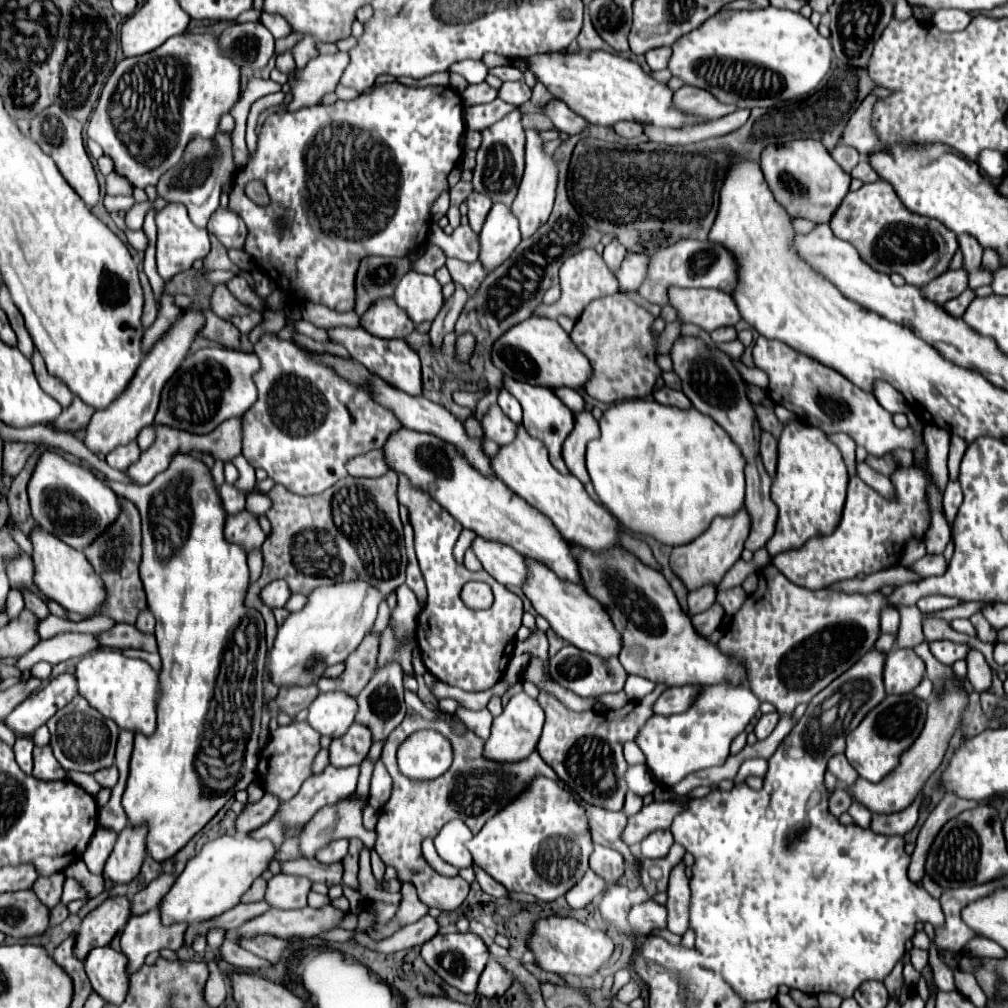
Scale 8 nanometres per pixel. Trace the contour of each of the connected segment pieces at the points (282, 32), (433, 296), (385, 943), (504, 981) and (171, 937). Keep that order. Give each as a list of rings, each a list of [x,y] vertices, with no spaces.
[[[262,14],[262,24],[274,34],[274,38],[284,38],[284,36],[290,34],[290,26],[286,26],[286,20],[284,18]]]
[[[410,270],[398,284],[394,300],[402,306],[414,324],[432,322],[444,306],[442,286],[430,274]]]
[[[426,914],[424,918],[420,918],[416,924],[410,924],[406,928],[402,928],[400,932],[396,932],[394,936],[382,940],[382,942],[374,942],[364,930],[356,930],[356,940],[370,948],[370,950],[376,950],[376,952],[384,952],[384,954],[390,954],[390,952],[398,952],[398,950],[404,950],[404,948],[412,948],[412,946],[422,946],[424,942],[428,942],[432,936],[436,936],[438,932],[438,922],[436,918],[432,918],[430,914]]]
[[[490,960],[480,976],[480,984],[478,984],[478,994],[482,996],[502,996],[512,984],[512,974],[498,964],[496,960]]]
[[[160,904],[142,916],[132,916],[120,936],[122,952],[130,960],[130,972],[136,972],[150,952],[158,952],[160,948],[178,950],[184,944],[186,928],[186,922],[164,926],[160,920]]]

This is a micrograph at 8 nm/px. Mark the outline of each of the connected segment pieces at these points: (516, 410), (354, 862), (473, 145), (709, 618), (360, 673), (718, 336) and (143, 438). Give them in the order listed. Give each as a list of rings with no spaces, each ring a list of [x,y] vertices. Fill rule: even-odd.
[[[500,390],[500,394],[498,394],[498,406],[502,408],[502,412],[508,416],[508,418],[512,418],[512,422],[520,422],[522,420],[522,410],[520,410],[520,404],[518,404],[518,400],[514,398],[514,396],[510,396],[510,392],[508,390]]]
[[[354,838],[350,852],[344,858],[344,880],[342,882],[352,890],[358,890],[358,852],[360,852],[360,848],[362,848],[362,842],[358,838]]]
[[[466,130],[464,132],[464,138],[462,138],[462,148],[464,150],[478,150],[480,146],[480,132],[472,132],[472,130]]]
[[[716,602],[710,610],[706,610],[706,612],[702,612],[702,614],[696,614],[696,616],[692,618],[694,630],[698,630],[698,634],[710,636],[710,634],[718,628],[722,616],[724,616],[724,610],[722,610],[722,606]]]
[[[380,632],[366,634],[362,644],[346,658],[346,670],[336,678],[322,676],[318,680],[318,688],[322,692],[342,690],[348,692],[350,696],[358,696],[374,674],[378,648],[380,648]]]
[[[732,326],[718,328],[718,330],[710,332],[710,336],[712,336],[714,342],[732,342],[732,340],[736,340],[736,330]]]
[[[146,426],[146,430],[142,430],[140,434],[138,434],[138,438],[136,438],[136,442],[138,442],[138,446],[142,448],[142,450],[146,450],[146,448],[150,448],[152,444],[154,444],[154,428],[152,426]]]

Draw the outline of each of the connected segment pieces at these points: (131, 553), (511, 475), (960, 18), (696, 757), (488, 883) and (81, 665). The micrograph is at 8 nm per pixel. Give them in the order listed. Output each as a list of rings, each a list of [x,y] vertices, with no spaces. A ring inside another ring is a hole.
[[[118,496],[118,502],[120,502],[118,518],[110,524],[110,530],[104,530],[98,538],[94,538],[90,546],[84,548],[84,554],[106,586],[106,600],[102,602],[100,612],[108,618],[114,618],[116,622],[134,624],[138,612],[146,608],[146,594],[142,588],[142,580],[138,576],[138,566],[142,560],[140,512],[136,504],[124,496]],[[114,542],[122,542],[122,544],[114,546]]]
[[[518,424],[516,438],[510,444],[500,446],[498,454],[492,456],[490,466],[494,474],[502,482],[506,482],[506,486],[512,492],[516,492],[544,516],[548,516],[552,524],[558,528],[558,532],[564,536],[564,540],[582,544],[590,550],[604,550],[608,546],[618,546],[618,522],[614,520],[614,516],[586,494],[578,478],[574,478],[572,474],[562,476],[554,468],[548,460],[546,446],[540,440],[532,438],[522,424]]]
[[[938,10],[932,16],[932,24],[942,32],[958,32],[970,24],[970,16],[962,10]]]
[[[718,682],[698,686],[698,696],[686,712],[672,716],[652,716],[638,732],[636,744],[646,756],[646,764],[656,784],[672,788],[692,772],[722,766],[730,754],[730,744],[736,734],[744,732],[748,722],[756,716],[760,700],[744,684]]]
[[[472,864],[472,868],[474,868],[474,872],[476,872],[476,882],[480,884],[480,888],[482,888],[486,894],[498,896],[498,898],[506,898],[508,890],[506,890],[502,884],[494,882],[494,878],[490,878],[478,864]]]
[[[98,648],[86,654],[76,666],[78,690],[88,704],[102,716],[114,720],[120,730],[142,732],[146,736],[156,730],[156,672],[144,660],[126,658],[122,652]]]

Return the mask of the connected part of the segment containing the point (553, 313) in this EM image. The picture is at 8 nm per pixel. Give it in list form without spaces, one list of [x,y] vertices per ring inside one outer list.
[[[586,248],[586,250],[580,250],[578,254],[570,256],[562,264],[562,268],[560,268],[560,288],[562,288],[562,294],[560,294],[558,302],[554,302],[550,306],[540,304],[534,312],[536,316],[548,316],[548,318],[570,316],[570,318],[578,318],[588,302],[592,302],[596,298],[602,298],[602,296],[608,296],[608,294],[616,294],[618,292],[618,280],[608,270],[604,258],[594,248]]]

